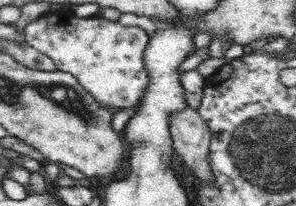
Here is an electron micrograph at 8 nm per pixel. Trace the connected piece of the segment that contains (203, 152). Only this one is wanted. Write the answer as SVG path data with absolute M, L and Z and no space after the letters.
M187 107L170 116L170 131L176 153L205 185L217 185L208 154L211 131L199 111Z

